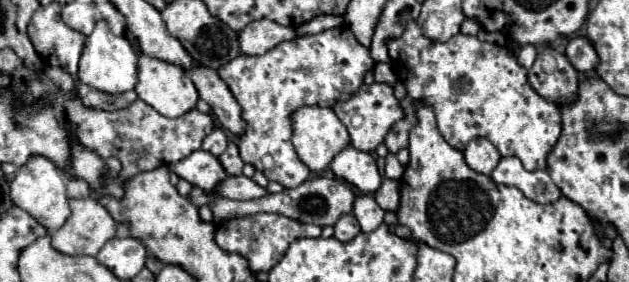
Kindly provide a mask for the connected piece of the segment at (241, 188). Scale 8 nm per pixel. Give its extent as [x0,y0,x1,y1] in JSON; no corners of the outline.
[207,175,267,201]

